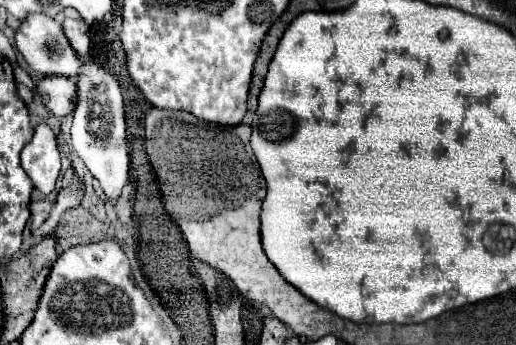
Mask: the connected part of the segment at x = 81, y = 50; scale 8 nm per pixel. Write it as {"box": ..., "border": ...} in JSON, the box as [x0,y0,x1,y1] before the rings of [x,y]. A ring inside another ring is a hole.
{"box":[62,18,90,58],"border":[[[64,18],[62,20],[62,30],[64,36],[68,38],[70,46],[80,58],[86,58],[90,54],[90,34],[88,34],[88,24],[84,20],[72,20]]]}

